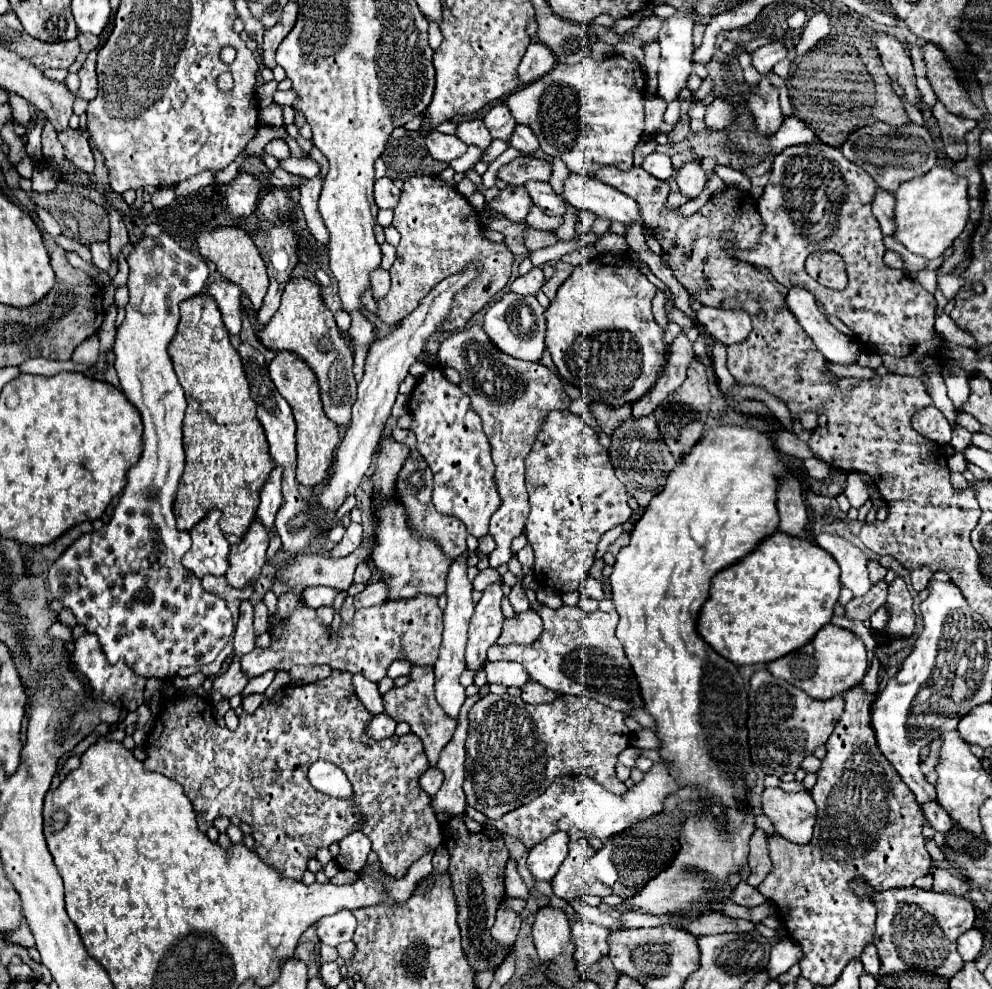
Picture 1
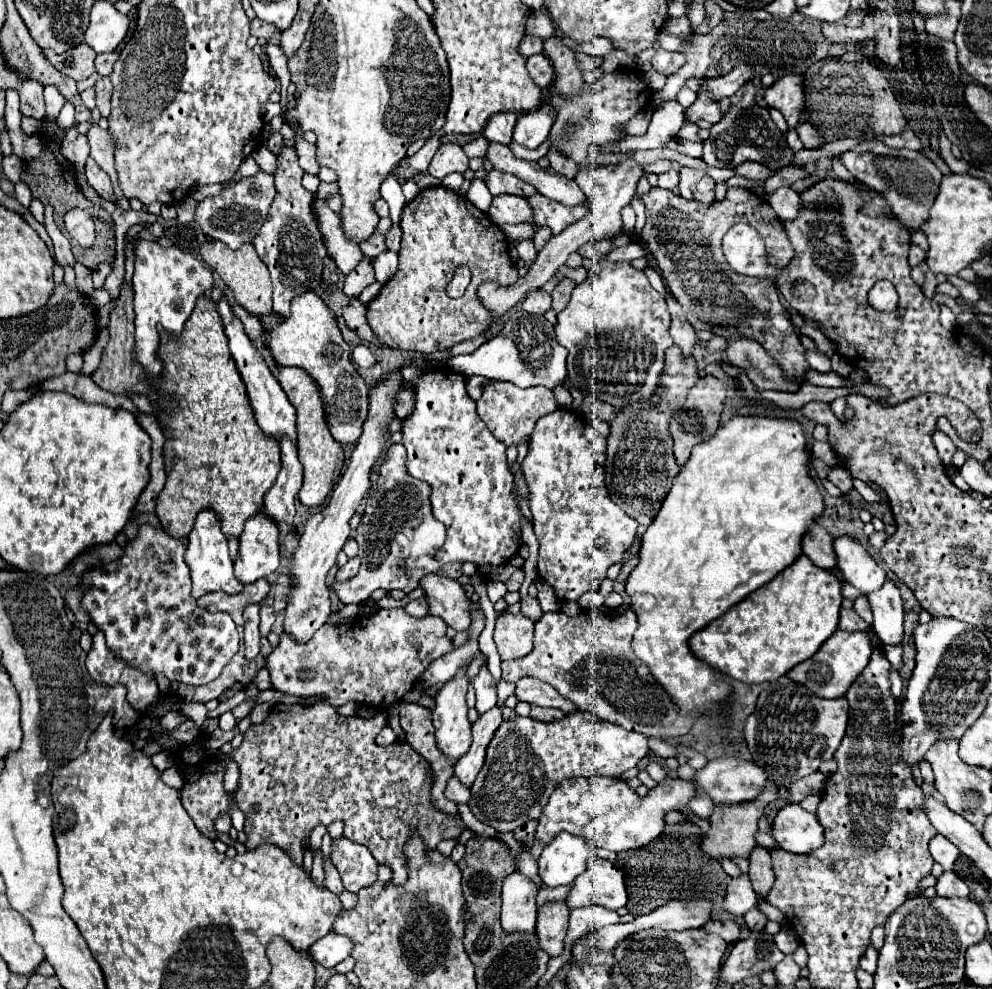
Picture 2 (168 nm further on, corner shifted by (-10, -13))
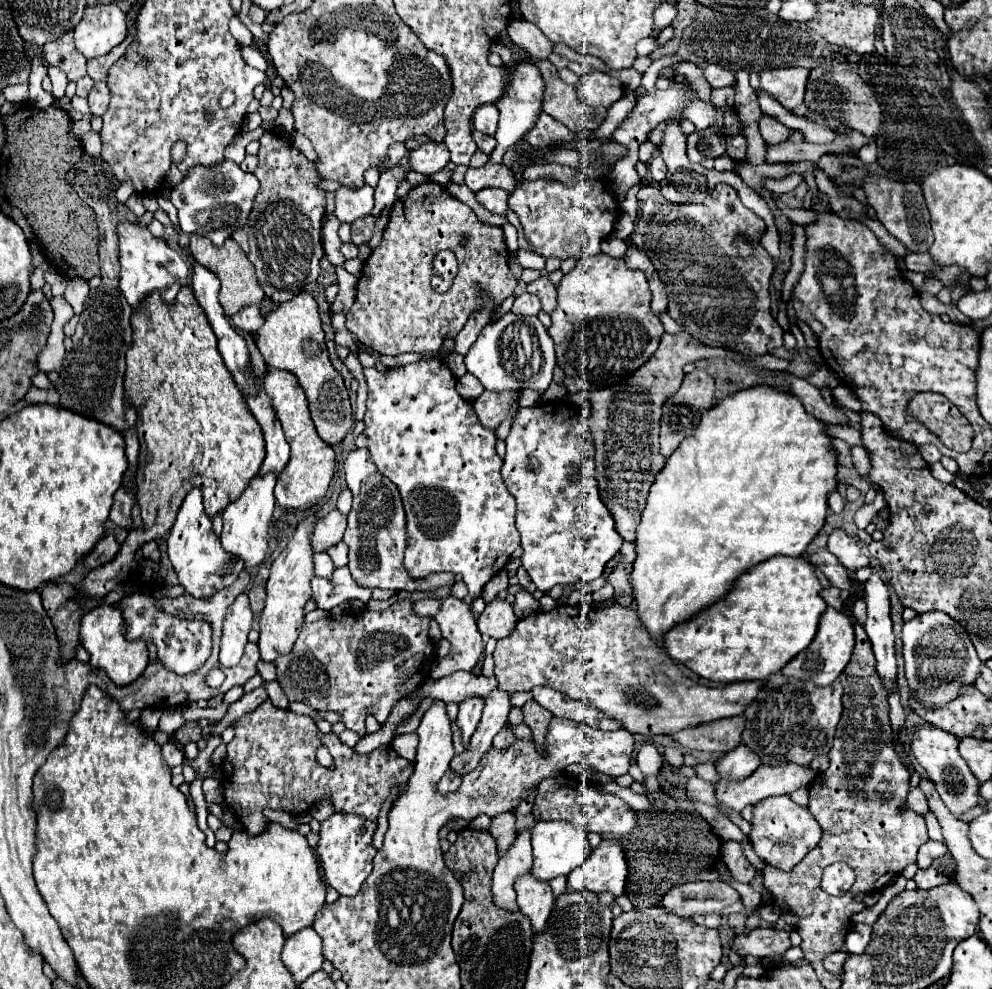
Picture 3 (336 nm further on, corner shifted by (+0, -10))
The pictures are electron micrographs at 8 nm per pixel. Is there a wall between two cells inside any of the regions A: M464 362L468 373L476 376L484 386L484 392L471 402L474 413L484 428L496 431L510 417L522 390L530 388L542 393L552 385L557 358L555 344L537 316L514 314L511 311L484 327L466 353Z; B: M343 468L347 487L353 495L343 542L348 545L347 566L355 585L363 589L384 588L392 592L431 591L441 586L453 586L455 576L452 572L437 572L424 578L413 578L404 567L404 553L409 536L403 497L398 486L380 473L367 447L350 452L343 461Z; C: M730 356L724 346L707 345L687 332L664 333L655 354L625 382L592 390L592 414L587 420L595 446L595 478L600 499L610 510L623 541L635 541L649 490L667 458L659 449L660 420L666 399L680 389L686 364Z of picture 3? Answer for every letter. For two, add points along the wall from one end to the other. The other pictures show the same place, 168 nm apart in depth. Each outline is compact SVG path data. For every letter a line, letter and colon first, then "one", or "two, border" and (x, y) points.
A: two, border (484, 389), (503, 389), (522, 389)
B: one
C: one

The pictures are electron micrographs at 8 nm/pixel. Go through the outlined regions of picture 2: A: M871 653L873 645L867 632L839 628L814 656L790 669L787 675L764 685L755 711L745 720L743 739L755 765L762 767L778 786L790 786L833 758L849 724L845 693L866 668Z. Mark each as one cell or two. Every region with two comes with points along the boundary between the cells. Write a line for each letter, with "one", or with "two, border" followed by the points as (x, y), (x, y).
A: two, border (786, 676), (805, 685), (818, 696), (824, 698), (844, 696)

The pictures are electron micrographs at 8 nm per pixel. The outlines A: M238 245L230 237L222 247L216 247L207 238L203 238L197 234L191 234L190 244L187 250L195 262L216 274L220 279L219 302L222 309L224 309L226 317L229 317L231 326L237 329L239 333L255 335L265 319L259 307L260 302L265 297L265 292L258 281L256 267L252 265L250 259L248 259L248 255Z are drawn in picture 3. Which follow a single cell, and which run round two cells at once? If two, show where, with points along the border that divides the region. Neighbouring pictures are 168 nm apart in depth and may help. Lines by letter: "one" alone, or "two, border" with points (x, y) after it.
A: two, border (258, 305), (245, 305), (228, 316)

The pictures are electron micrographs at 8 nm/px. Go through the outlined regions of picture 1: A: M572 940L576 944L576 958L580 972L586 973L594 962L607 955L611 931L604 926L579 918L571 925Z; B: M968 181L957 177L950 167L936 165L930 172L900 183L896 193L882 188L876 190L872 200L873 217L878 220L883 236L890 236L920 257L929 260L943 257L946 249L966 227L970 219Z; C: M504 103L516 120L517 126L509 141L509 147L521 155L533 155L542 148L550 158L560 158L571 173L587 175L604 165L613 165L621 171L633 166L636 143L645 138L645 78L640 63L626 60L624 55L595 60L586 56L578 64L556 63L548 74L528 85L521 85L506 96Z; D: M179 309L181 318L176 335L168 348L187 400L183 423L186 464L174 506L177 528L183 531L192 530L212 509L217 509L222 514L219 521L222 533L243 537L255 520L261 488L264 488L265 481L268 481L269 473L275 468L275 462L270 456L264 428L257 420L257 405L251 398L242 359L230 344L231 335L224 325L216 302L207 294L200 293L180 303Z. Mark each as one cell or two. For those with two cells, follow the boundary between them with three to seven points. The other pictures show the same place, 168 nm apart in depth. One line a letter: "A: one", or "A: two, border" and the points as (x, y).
A: one
B: two, border (893, 193), (893, 215), (893, 236)
C: two, border (517, 124), (526, 124), (536, 136), (540, 147)
D: one

